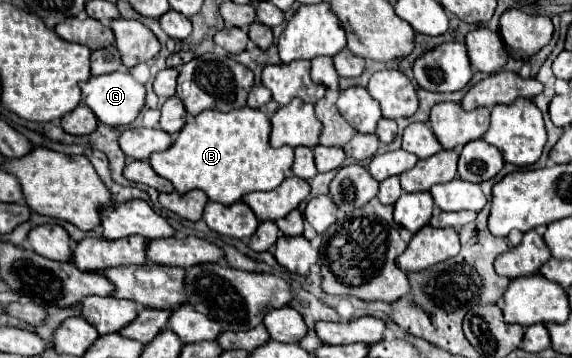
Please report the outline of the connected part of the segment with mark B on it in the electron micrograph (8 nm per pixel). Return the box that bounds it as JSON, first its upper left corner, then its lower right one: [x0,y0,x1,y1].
[151,106,293,206]

